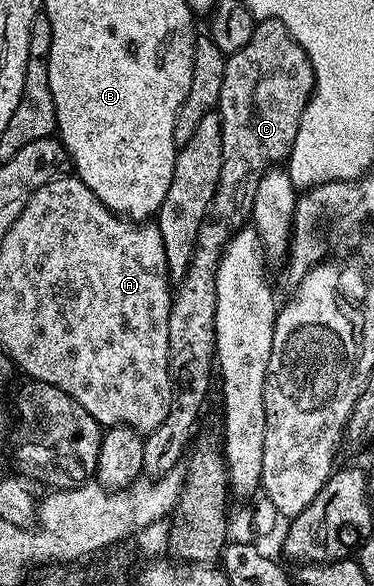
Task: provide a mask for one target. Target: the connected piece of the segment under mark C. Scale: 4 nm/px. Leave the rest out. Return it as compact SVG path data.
M258 20L254 25L254 33L252 38L248 42L248 46L244 46L240 50L229 53L226 58L226 69L224 70L224 86L220 86L220 98L218 99L217 113L218 117L222 120L222 145L224 146L224 154L222 155L222 165L220 166L220 182L216 186L216 194L214 195L214 201L210 207L210 214L205 224L200 226L200 234L196 238L196 250L192 254L192 262L188 266L188 270L182 279L177 283L177 286L173 289L172 299L170 301L170 317L168 318L168 354L170 355L170 380L174 384L174 399L170 406L170 413L168 418L164 418L164 422L160 422L160 426L156 430L145 433L142 445L144 446L144 462L142 471L147 477L157 478L163 476L166 472L175 471L177 464L183 459L182 447L185 446L186 442L190 438L190 427L198 420L198 407L202 404L202 392L201 388L205 386L210 380L210 372L212 376L212 361L215 359L214 355L214 319L216 318L216 270L218 269L218 263L222 257L222 250L226 247L226 243L229 242L231 236L238 231L239 228L243 227L250 220L250 211L252 210L252 202L254 201L254 195L256 194L256 186L260 182L262 173L267 168L271 167L272 162L282 162L287 159L292 150L292 142L296 142L296 130L300 126L300 118L304 114L306 104L310 100L310 95L314 93L314 71L308 58L306 57L306 51L298 45L293 38L290 37L290 33L286 31L286 27L283 26L278 20Z

